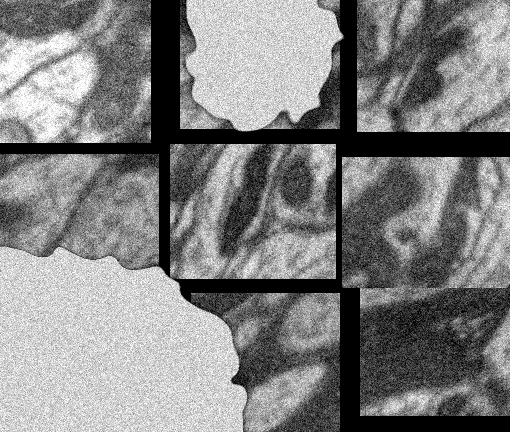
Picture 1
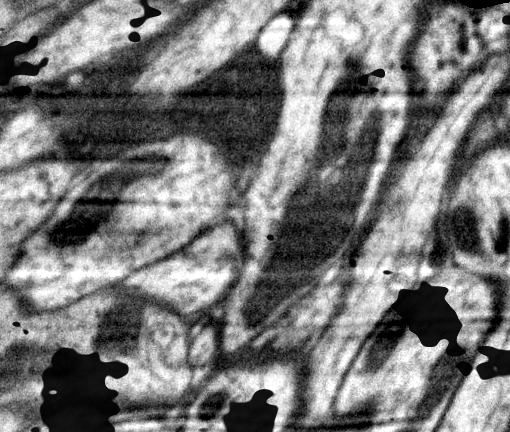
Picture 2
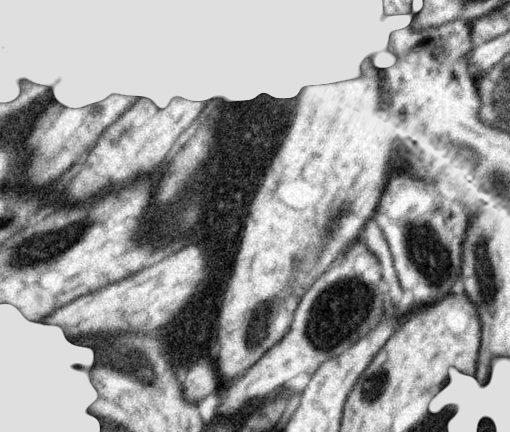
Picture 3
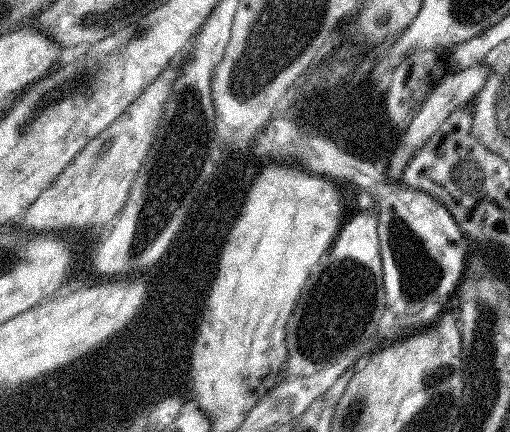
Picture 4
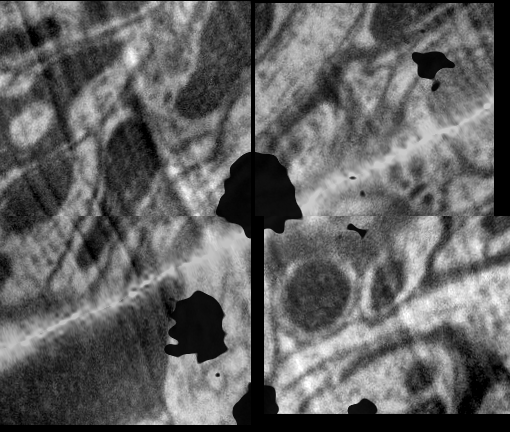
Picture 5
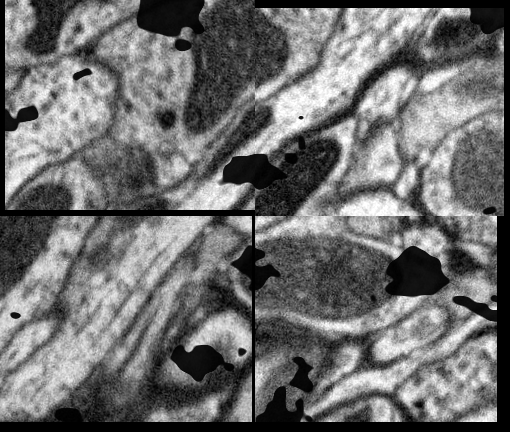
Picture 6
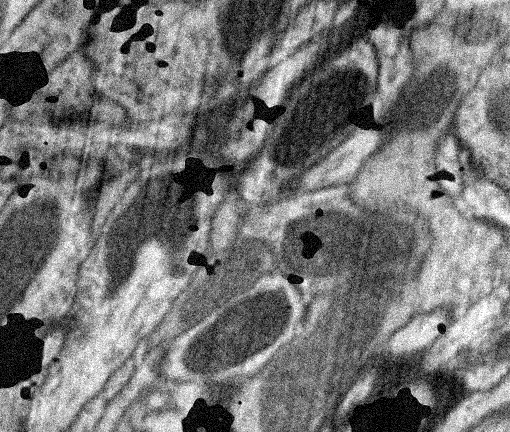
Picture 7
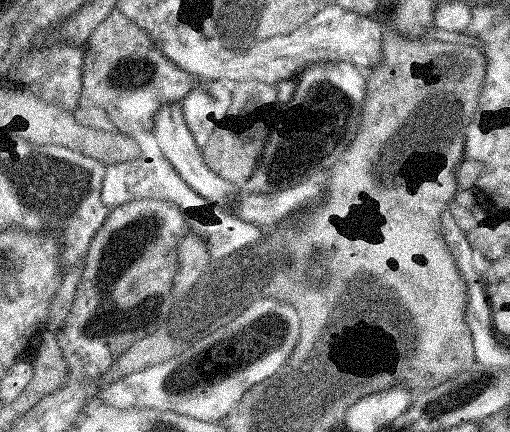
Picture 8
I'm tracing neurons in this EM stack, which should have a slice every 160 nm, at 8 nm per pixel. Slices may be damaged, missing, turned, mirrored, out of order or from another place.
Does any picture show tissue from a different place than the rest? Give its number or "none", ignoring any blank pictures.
none

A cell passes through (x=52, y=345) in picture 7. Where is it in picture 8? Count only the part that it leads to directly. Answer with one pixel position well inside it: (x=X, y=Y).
(x=18, y=377)

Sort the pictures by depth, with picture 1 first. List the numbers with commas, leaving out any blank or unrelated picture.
1, 2, 3, 4, 5, 6, 7, 8

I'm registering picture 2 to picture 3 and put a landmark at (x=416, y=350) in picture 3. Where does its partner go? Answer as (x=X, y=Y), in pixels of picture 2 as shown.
(x=402, y=345)

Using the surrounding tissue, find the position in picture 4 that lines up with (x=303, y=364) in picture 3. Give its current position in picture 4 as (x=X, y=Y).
(x=299, y=369)

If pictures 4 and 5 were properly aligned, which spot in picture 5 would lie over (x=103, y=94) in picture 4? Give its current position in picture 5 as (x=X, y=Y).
(x=71, y=107)

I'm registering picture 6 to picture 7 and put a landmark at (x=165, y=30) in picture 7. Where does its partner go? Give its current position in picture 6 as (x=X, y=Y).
(x=135, y=43)

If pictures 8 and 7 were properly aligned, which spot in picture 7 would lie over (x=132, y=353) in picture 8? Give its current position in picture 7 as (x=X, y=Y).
(x=141, y=331)

